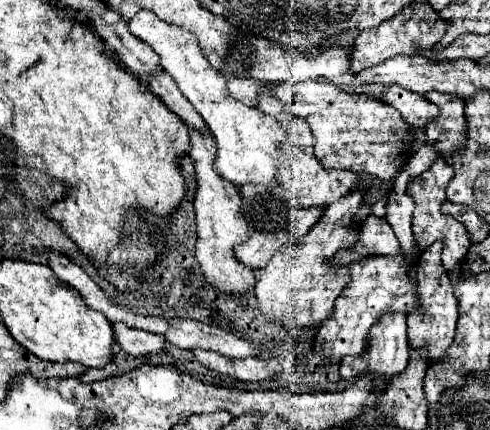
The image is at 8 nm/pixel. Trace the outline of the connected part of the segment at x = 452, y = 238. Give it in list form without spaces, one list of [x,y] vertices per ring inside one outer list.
[[[436,159],[426,173],[422,173],[422,175],[414,177],[412,181],[408,181],[408,187],[406,187],[408,197],[412,197],[414,203],[416,203],[416,209],[414,209],[414,225],[412,225],[414,239],[416,239],[416,243],[422,249],[430,247],[434,241],[442,241],[444,243],[442,259],[444,259],[444,263],[448,263],[446,265],[448,271],[452,271],[464,259],[466,249],[470,247],[470,235],[466,231],[466,225],[462,225],[454,217],[442,213],[442,205],[446,203],[446,187],[448,187],[448,183],[450,183],[452,177],[454,177],[452,165],[446,163],[444,159]]]

